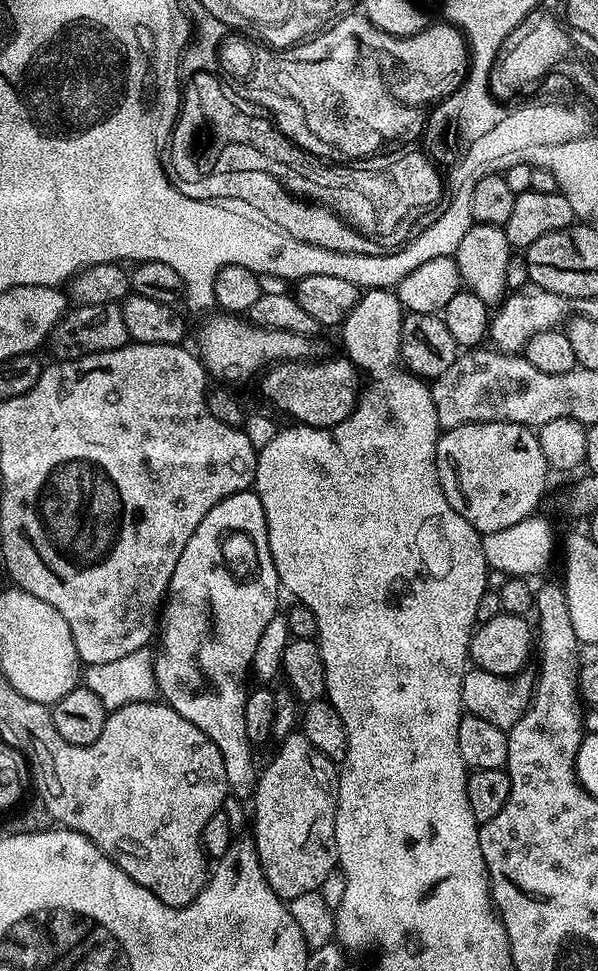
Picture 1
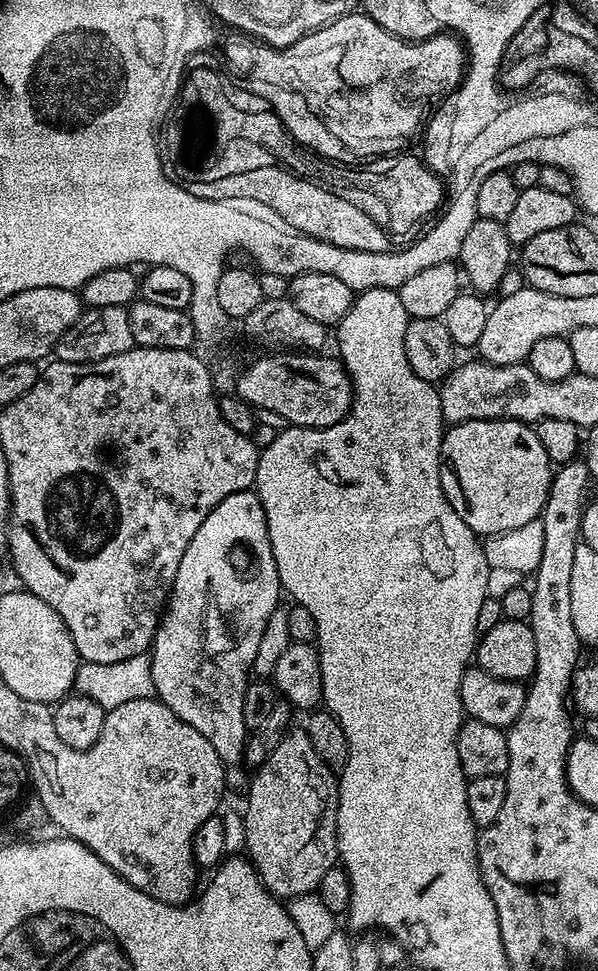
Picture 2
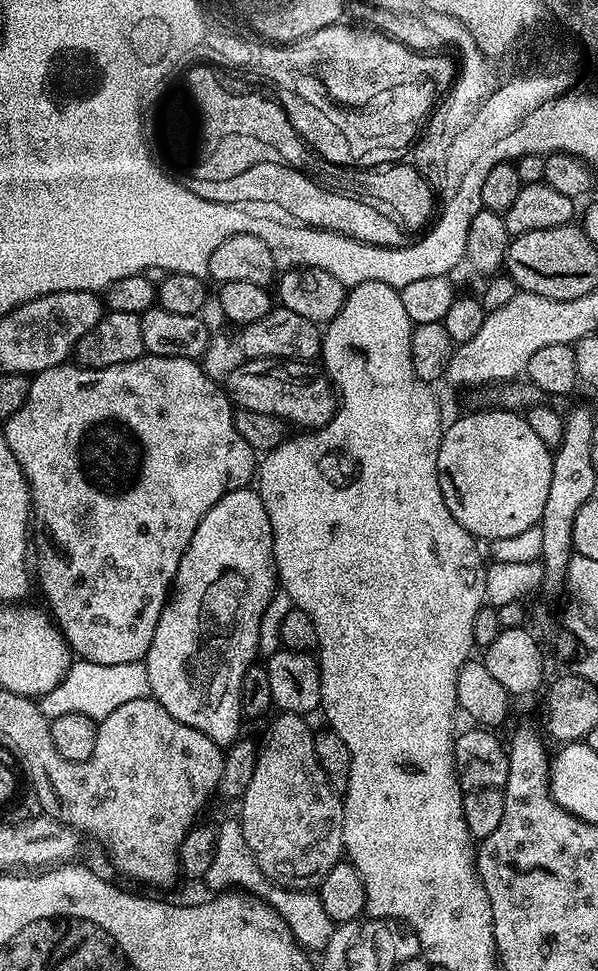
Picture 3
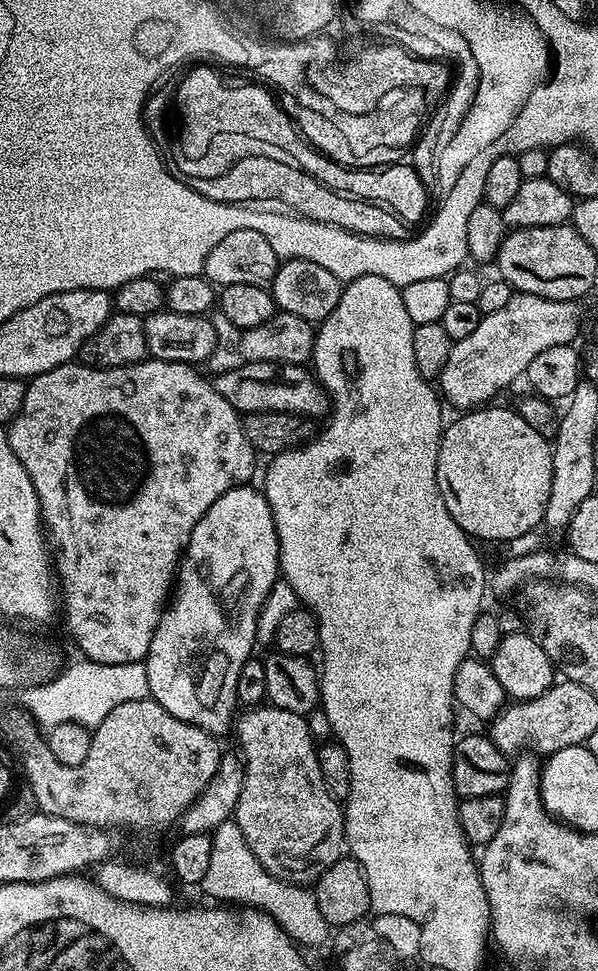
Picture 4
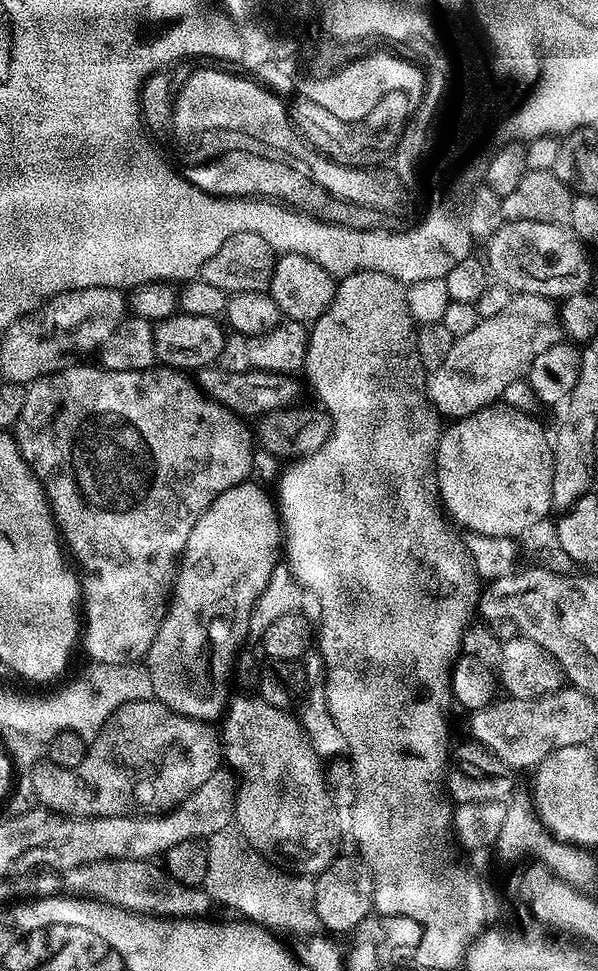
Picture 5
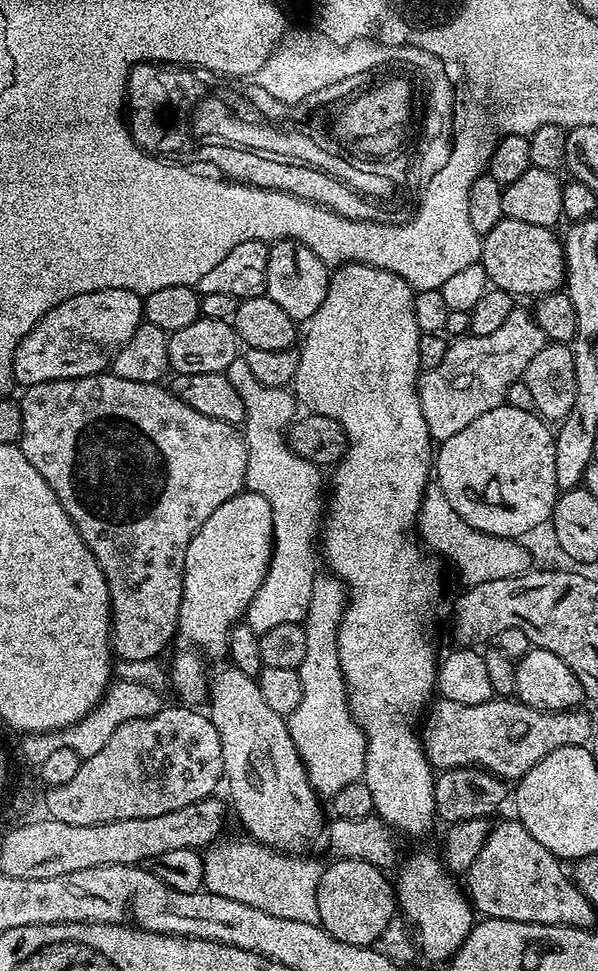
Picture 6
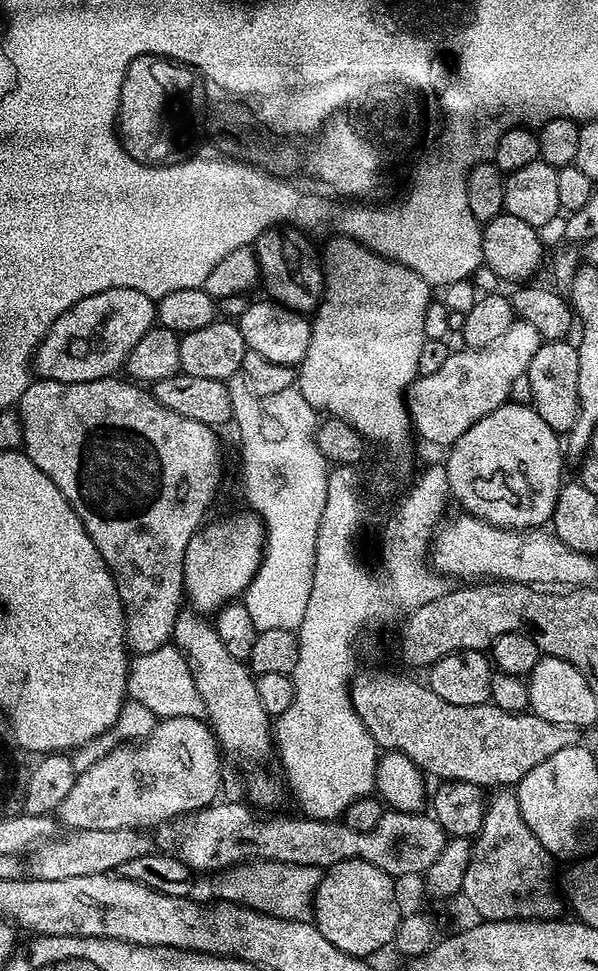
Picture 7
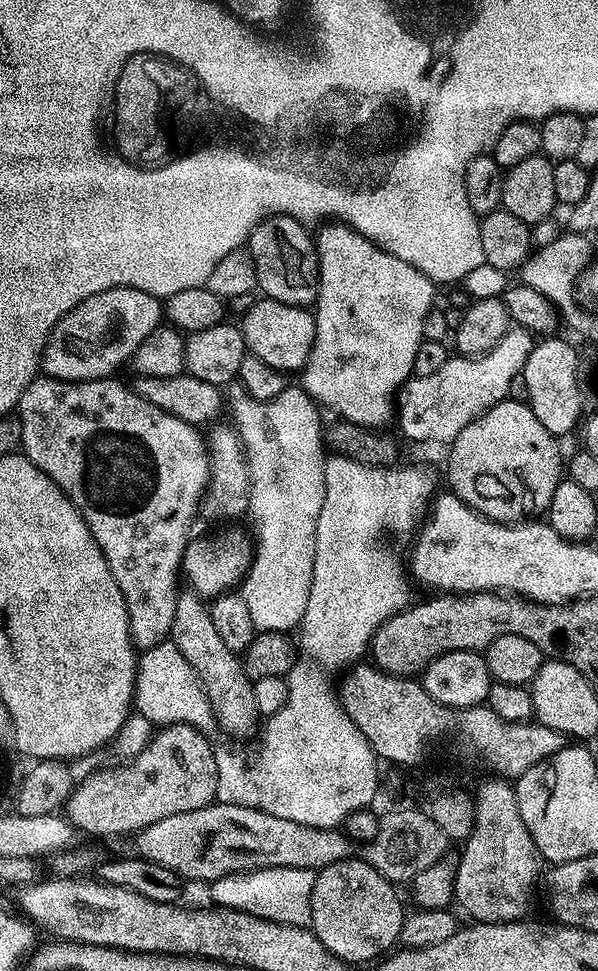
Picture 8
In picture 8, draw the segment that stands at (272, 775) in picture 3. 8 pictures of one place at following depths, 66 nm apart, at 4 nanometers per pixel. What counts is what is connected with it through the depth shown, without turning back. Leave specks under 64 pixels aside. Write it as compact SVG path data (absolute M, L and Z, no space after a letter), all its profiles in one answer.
M195 590L181 591L176 597L174 606L174 622L171 639L178 650L182 650L182 658L190 662L190 666L198 674L200 685L208 695L208 701L221 727L234 732L244 732L252 724L252 716L257 715L254 706L254 690L252 680L244 672L244 665L237 653L230 651L218 635L214 626L214 618L210 618L208 604Z

